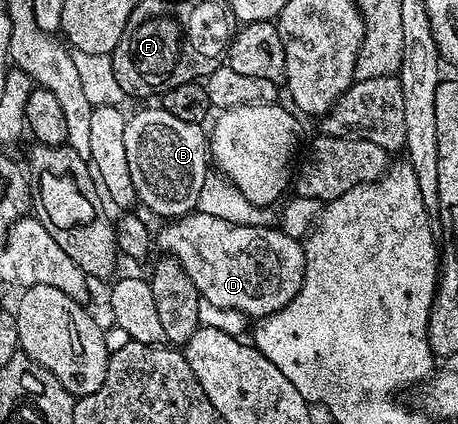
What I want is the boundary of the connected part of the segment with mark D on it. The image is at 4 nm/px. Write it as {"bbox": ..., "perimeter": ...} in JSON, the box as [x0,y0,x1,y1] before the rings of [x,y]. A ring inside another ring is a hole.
{"bbox":[158,212,304,320],"perimeter":[[[193,212],[184,215],[182,218],[169,221],[167,224],[158,230],[158,246],[165,255],[176,258],[178,264],[186,270],[186,275],[190,276],[194,286],[200,293],[201,299],[208,302],[211,306],[216,306],[219,310],[241,310],[243,314],[247,314],[249,319],[263,320],[268,314],[278,312],[286,304],[290,304],[290,300],[302,288],[304,283],[304,248],[297,239],[286,236],[284,231],[277,228],[275,225],[267,226],[243,226],[242,224],[234,224],[230,220],[218,220],[218,216],[210,216],[209,214],[201,214]]]}

